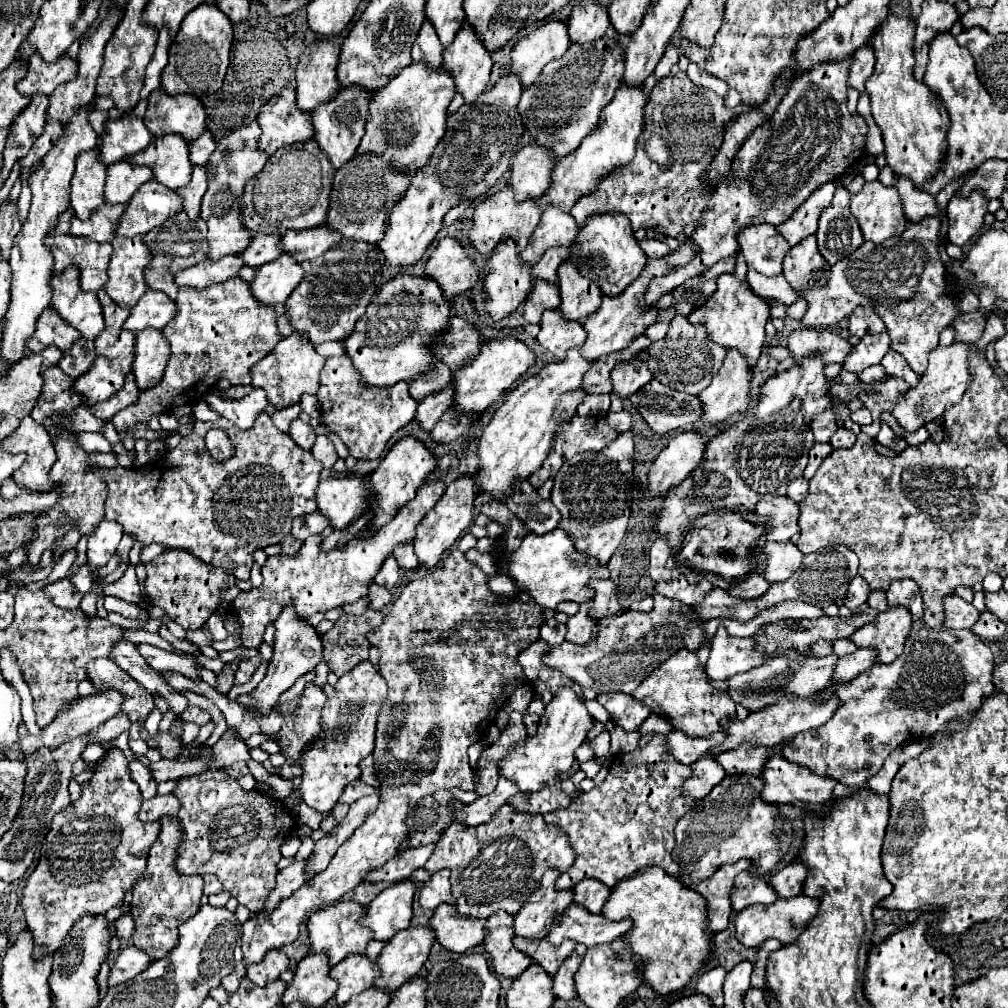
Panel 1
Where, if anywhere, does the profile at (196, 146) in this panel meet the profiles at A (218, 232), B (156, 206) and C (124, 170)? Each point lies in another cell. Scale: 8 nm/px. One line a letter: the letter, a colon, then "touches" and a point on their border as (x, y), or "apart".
A: touches (212, 153)
B: apart
C: apart

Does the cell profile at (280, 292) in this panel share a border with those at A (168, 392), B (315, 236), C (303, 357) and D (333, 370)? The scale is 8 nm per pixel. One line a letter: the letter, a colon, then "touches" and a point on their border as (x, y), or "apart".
A: touches (256, 297)
B: touches (293, 257)
C: apart
D: apart

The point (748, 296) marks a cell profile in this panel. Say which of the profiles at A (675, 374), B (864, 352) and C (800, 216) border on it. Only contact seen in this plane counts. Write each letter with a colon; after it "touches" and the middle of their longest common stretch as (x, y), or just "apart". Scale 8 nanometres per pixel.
A: touches (707, 333)
B: apart
C: apart

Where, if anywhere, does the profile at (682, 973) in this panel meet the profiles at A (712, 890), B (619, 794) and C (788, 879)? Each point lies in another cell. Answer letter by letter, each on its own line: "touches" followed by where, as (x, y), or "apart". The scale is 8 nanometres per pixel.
A: touches (707, 908)
B: touches (645, 868)
C: apart

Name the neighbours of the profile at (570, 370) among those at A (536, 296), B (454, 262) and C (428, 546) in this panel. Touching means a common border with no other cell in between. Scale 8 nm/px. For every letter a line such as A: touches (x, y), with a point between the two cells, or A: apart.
A: apart
B: apart
C: touches (476, 483)

